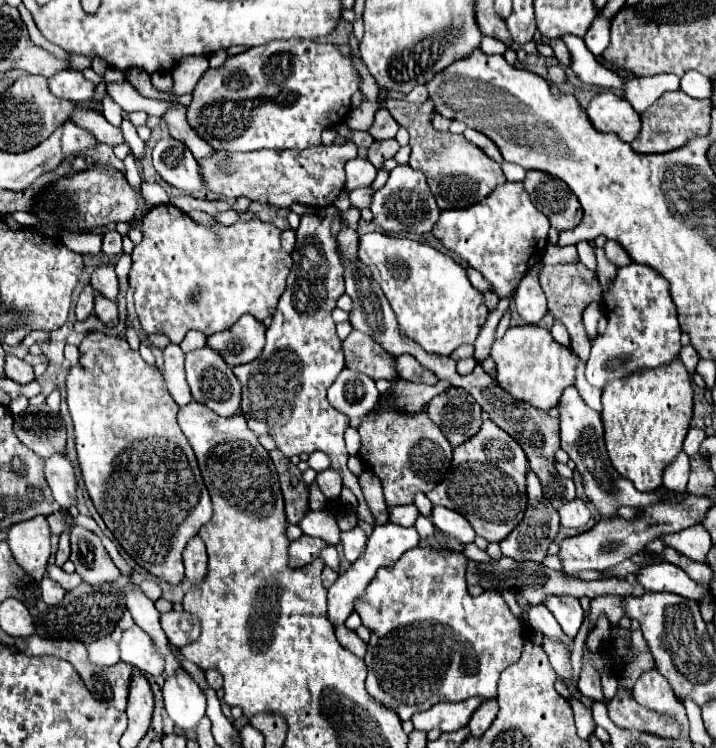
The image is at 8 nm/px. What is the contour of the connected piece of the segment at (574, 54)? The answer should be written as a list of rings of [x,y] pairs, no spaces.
[[[567,36],[563,40],[569,48],[571,54],[571,70],[575,72],[575,76],[583,82],[583,84],[591,84],[591,86],[601,86],[601,88],[613,88],[613,90],[621,90],[623,82],[619,78],[619,74],[615,74],[613,70],[609,70],[607,66],[603,66],[585,46],[583,38],[575,38],[575,36]]]

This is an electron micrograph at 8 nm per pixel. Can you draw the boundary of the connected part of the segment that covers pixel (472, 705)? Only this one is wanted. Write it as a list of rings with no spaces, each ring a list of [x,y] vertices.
[[[469,698],[467,702],[461,702],[461,704],[439,704],[439,706],[433,706],[431,710],[415,714],[411,722],[415,730],[423,730],[423,732],[429,732],[433,728],[439,728],[441,732],[455,732],[469,724],[473,712],[483,702],[485,702],[483,698]]]

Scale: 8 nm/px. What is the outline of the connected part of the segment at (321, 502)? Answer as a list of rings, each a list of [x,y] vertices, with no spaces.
[[[310,485],[309,491],[309,509],[313,511],[322,510],[325,508],[327,499],[319,490],[317,485]]]

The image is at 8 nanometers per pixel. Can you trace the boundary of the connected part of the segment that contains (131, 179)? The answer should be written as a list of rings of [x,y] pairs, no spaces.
[[[128,154],[124,159],[125,169],[126,169],[126,179],[133,186],[134,190],[137,192],[141,191],[142,179],[135,165],[135,157],[133,154]]]

